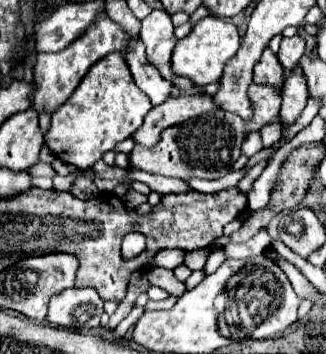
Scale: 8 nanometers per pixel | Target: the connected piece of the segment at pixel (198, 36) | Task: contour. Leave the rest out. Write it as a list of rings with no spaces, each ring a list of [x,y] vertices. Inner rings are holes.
[[[206,17],[194,25],[190,35],[186,35],[184,39],[176,43],[174,53],[172,53],[172,71],[176,75],[188,77],[198,87],[216,83],[222,77],[226,61],[236,55],[238,47],[240,47],[240,35],[238,35],[236,25],[220,17]]]

